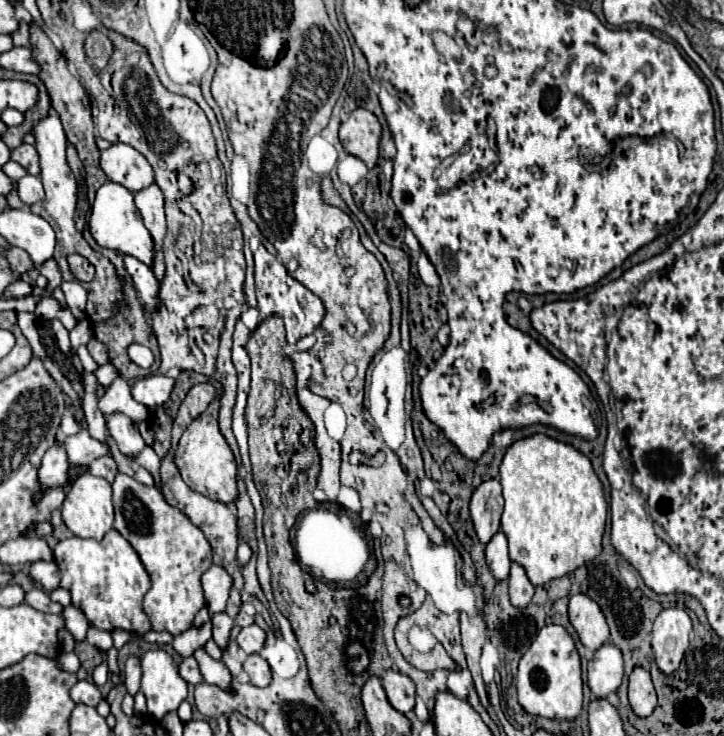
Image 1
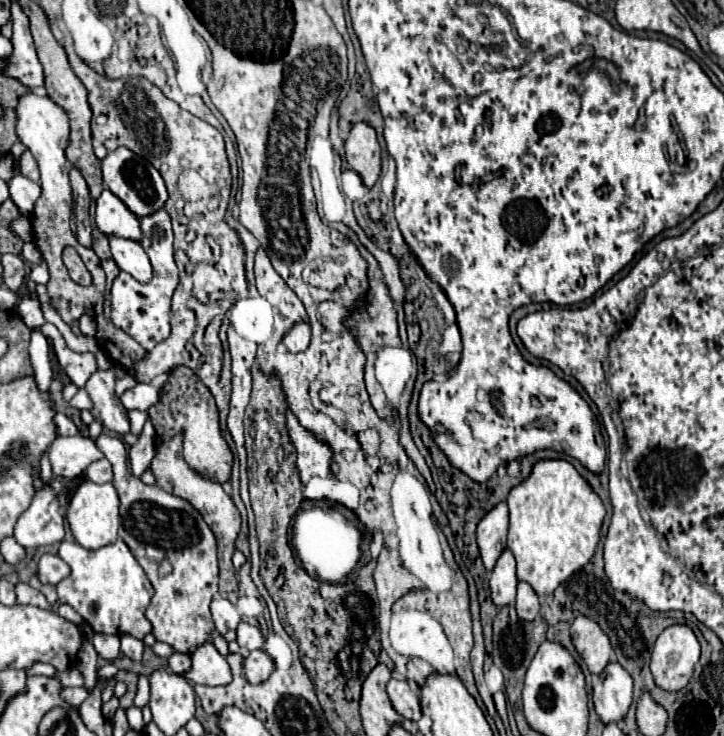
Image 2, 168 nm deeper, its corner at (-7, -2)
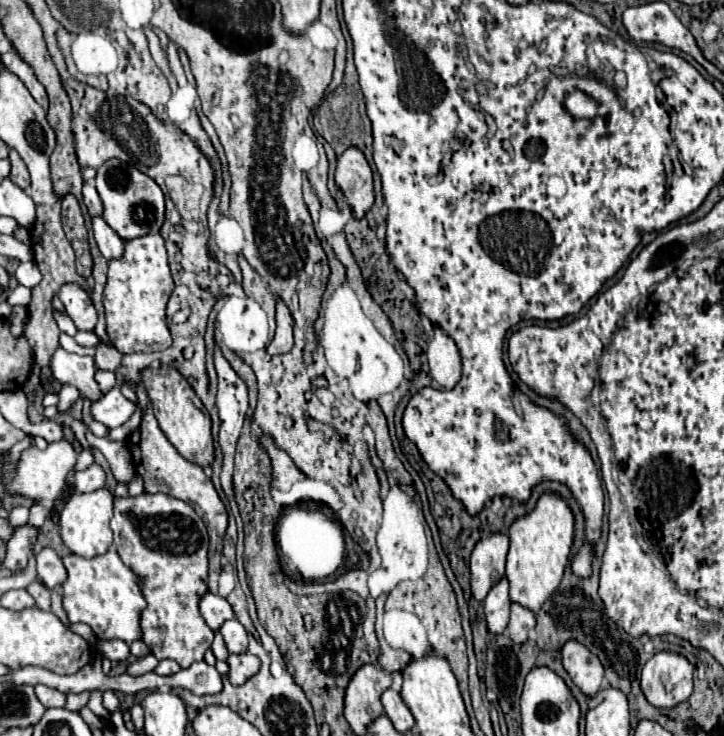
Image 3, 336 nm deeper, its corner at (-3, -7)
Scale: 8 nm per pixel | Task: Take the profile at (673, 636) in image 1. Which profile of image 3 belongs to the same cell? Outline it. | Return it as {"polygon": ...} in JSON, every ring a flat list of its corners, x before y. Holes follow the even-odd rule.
{"polygon":[[659,652,641,672,641,690,655,708,673,708,693,692,693,666,687,658]]}

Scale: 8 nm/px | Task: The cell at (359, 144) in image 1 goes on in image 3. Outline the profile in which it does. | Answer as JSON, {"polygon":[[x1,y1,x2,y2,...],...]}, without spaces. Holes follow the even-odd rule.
{"polygon":[[345,150,337,158,335,184,343,192,353,210,353,218,361,220,373,206,373,174,361,150]]}

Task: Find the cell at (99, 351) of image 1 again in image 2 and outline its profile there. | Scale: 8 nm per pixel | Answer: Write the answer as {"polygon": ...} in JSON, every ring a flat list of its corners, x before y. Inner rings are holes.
{"polygon":[[45,323,41,327,41,331,43,331,45,337,51,337,59,365,69,375,71,383,75,383,77,387,85,387,87,379,97,371,95,353,75,353,75,351,71,351,67,347,63,335,59,333,59,329,53,323]]}

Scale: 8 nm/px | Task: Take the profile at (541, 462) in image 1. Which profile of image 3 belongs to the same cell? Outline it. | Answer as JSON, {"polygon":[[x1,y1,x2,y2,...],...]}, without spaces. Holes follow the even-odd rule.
{"polygon":[[543,494,531,514,513,522,509,528,509,540,511,548,505,572,509,580,509,598,537,614,563,578,573,542,573,514,557,494]]}

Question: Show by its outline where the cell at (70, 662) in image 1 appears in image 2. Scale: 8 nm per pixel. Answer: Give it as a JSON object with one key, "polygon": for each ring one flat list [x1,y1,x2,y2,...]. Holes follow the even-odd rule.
{"polygon":[[36,663,30,669,26,670,26,675,44,675,47,677,53,677,56,672,57,670,50,664]]}

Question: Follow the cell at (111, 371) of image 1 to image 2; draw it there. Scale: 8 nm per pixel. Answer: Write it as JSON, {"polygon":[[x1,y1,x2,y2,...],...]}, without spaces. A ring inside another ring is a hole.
{"polygon":[[113,367,93,373,85,385,103,425,109,431,117,431,119,435,127,435,127,433,131,433,127,409,123,409,113,387,115,387,115,369]]}

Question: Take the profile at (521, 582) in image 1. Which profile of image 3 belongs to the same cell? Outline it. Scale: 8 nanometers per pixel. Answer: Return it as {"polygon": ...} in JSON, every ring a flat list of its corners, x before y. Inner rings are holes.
{"polygon":[[511,604,511,620,507,626,507,636,515,644,525,644,533,628,535,628,535,614,519,604]]}

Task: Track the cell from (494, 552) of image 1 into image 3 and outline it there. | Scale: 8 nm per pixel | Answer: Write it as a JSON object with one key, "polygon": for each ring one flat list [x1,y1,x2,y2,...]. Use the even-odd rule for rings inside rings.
{"polygon":[[503,578,499,584,495,584,485,602,485,620,487,620,487,628,491,634,503,634,503,630,507,628,509,622,509,586,507,586,507,578]]}

